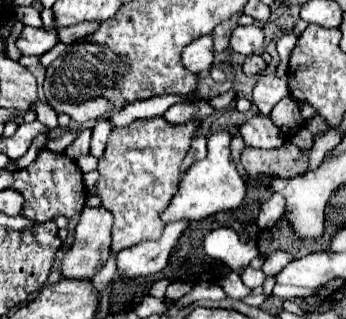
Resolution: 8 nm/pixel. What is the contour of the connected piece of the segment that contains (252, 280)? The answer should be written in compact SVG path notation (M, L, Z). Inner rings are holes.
M244 266L240 270L240 278L242 282L248 286L248 288L256 288L256 286L262 286L264 282L264 272L256 272L252 266Z

